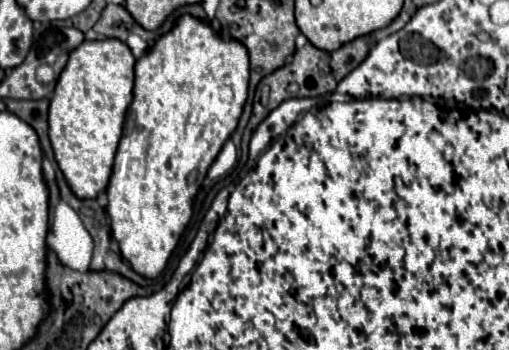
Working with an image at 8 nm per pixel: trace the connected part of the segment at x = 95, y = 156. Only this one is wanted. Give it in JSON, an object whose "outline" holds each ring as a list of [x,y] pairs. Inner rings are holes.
{"outline":[[[86,40],[70,52],[70,60],[56,82],[48,112],[50,142],[70,190],[80,200],[94,200],[108,186],[124,116],[132,102],[134,64],[136,58],[124,42]]]}

